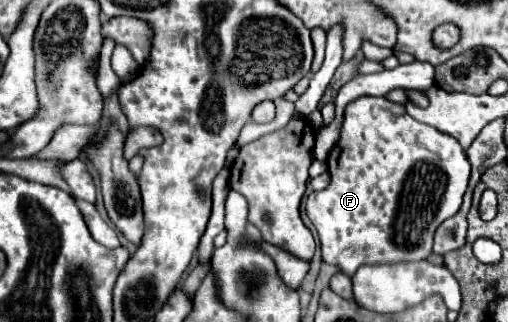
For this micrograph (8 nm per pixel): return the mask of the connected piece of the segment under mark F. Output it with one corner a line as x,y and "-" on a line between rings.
361,96
361,98
357,98
357,100
347,104
345,120
343,120
343,126
341,126
341,138
335,144
335,148
329,152
327,168
329,168
329,174
331,174
331,184
325,190
321,190
321,192
309,194
309,198
307,198
307,216
311,220
311,224
315,226
317,234
319,234
323,260
327,264
331,264
331,266
337,266
347,276
353,276
357,272
357,268
363,266
363,264
395,264
395,262
419,262
419,260
425,260
431,254
431,250
433,250
433,234
435,234
437,226
445,218
451,218
453,214
457,214
457,210
461,208
463,194
465,194
465,188
467,188
467,182
469,182
469,174
471,174
467,152
461,148
461,144
455,138
451,138
449,134
443,134
443,132
439,132
439,130
435,130
435,128
431,128
427,124
421,124
421,122
413,120
405,112
405,106
389,102
383,96

